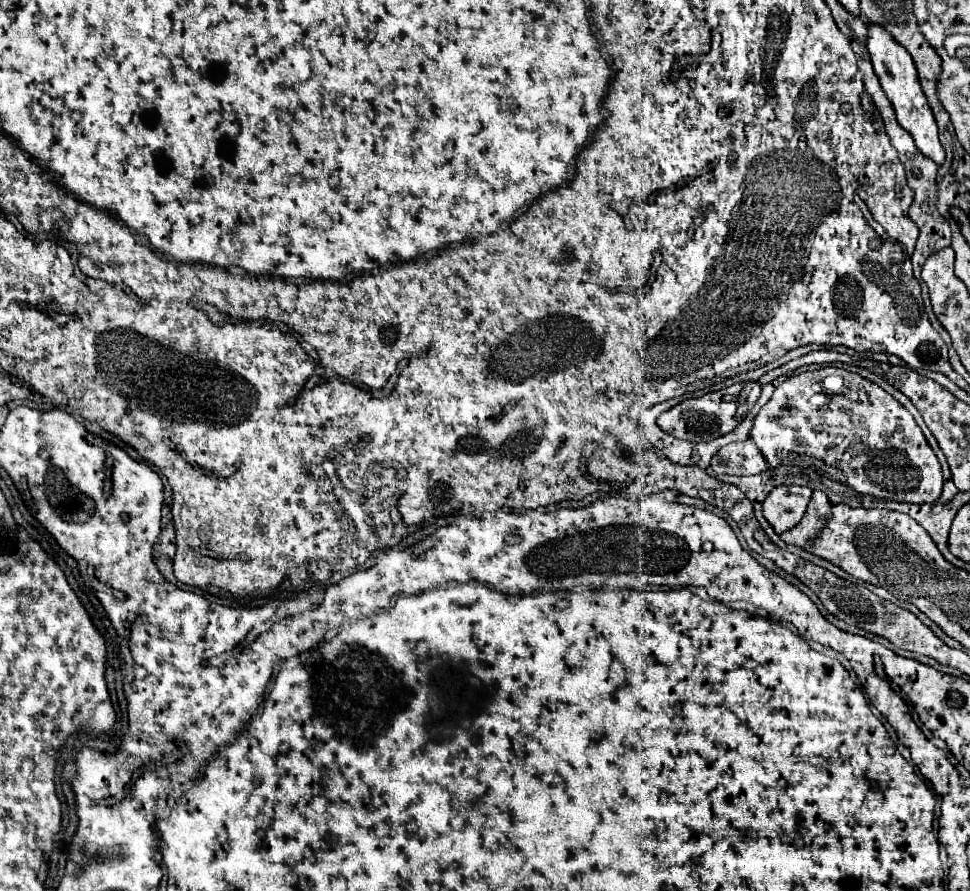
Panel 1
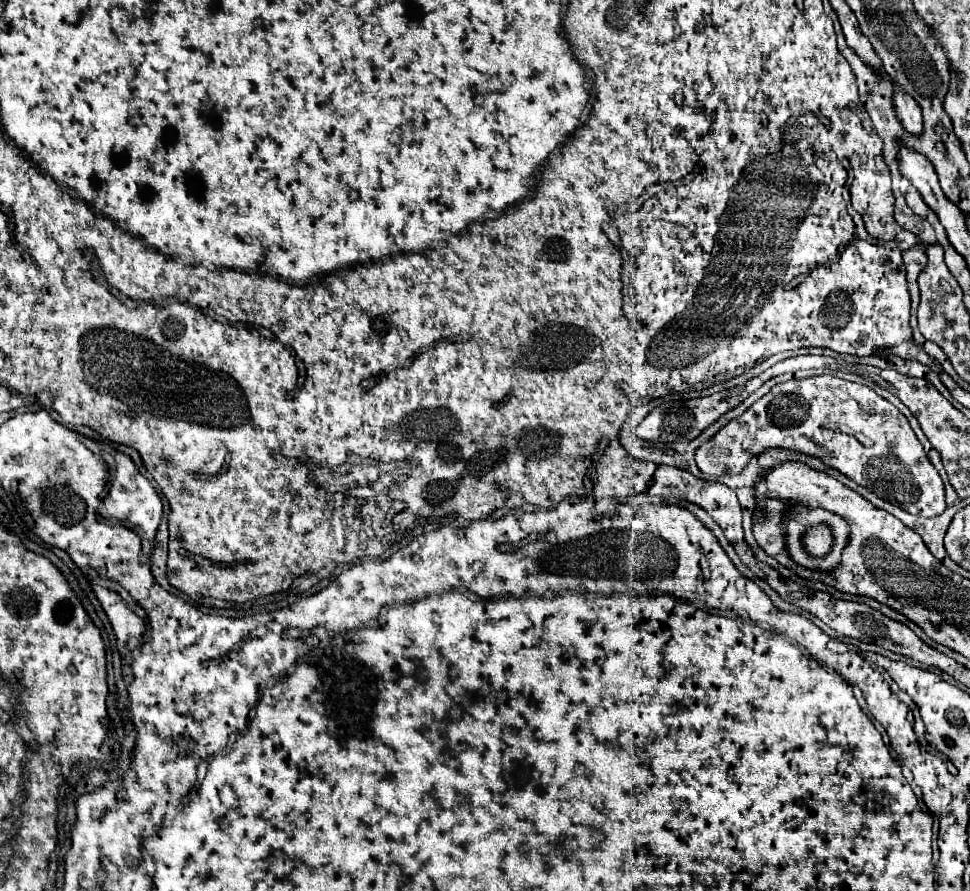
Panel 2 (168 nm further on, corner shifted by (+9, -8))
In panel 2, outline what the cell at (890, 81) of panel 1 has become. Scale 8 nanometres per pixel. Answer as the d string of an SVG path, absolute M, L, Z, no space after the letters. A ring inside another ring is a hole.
M895 85L895 111L901 117L905 129L909 133L921 133L923 129L923 119L921 119L921 109L919 105L913 101L913 97L909 97L907 93L903 93L897 85Z

